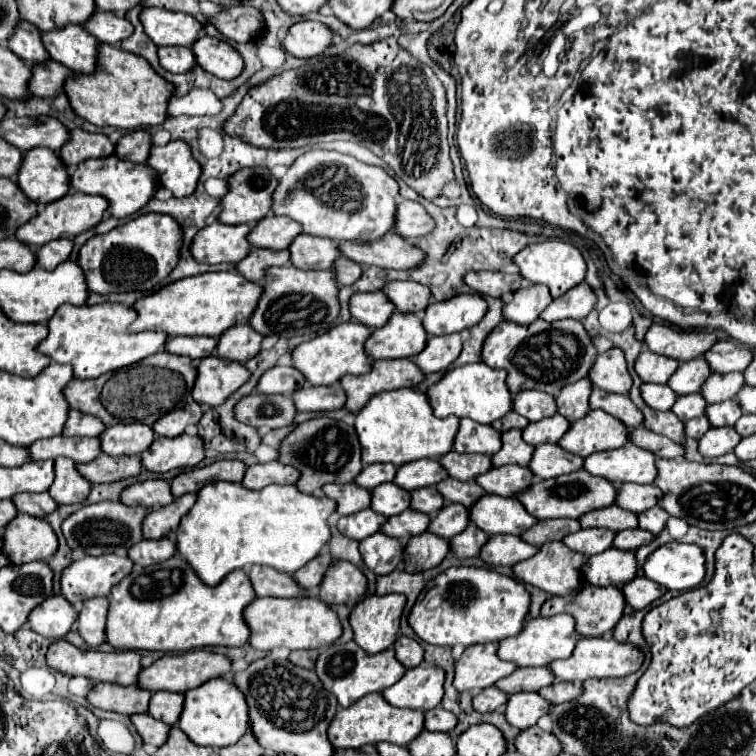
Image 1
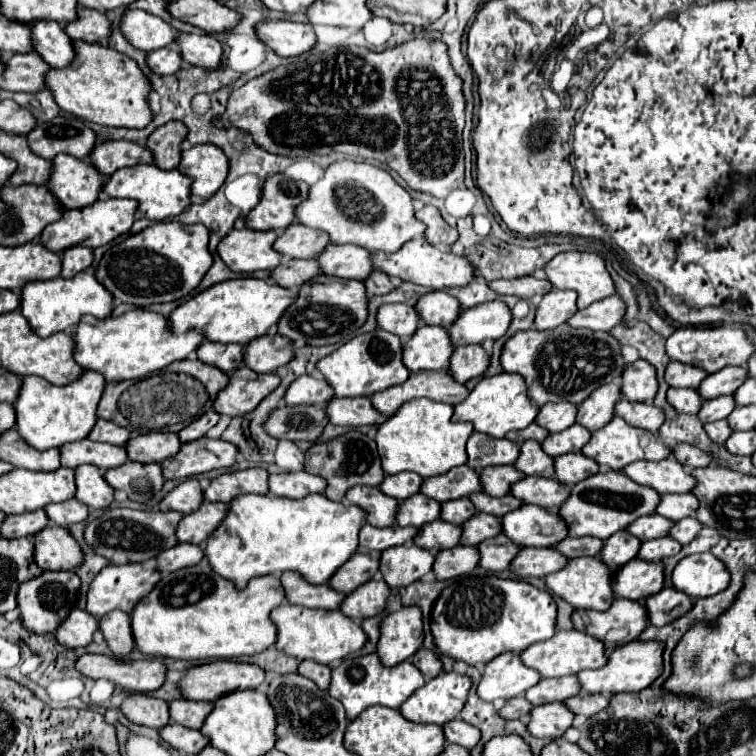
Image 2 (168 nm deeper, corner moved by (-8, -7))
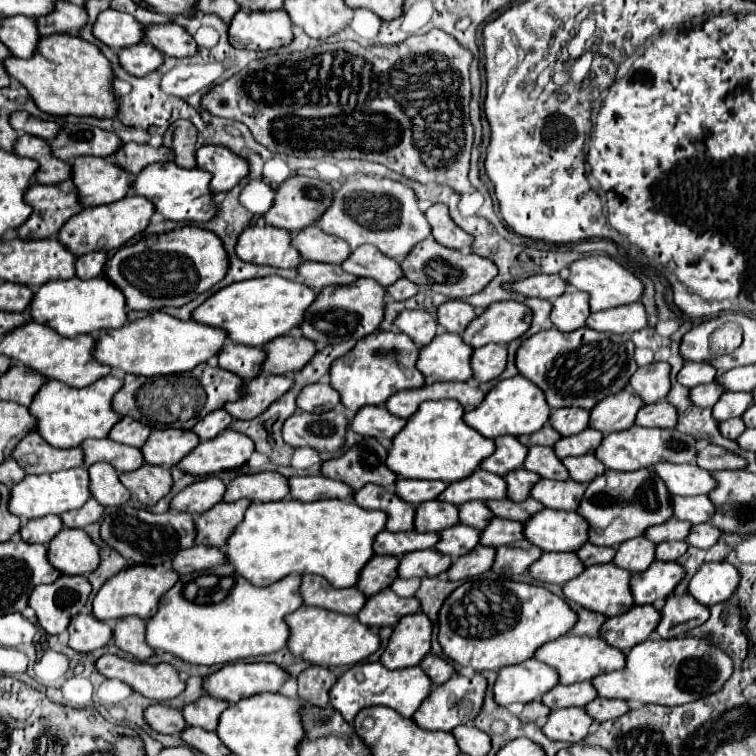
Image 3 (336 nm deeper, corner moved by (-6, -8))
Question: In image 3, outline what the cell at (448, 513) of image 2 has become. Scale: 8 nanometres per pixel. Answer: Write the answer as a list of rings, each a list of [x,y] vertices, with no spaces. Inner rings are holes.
[[[471,501],[471,503],[463,503],[459,507],[459,519],[461,519],[461,523],[483,531],[487,527],[487,523],[493,519],[493,513],[485,501]]]

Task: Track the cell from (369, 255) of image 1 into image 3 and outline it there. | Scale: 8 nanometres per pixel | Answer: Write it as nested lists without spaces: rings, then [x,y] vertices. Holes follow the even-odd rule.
[[[433,237],[421,241],[405,257],[401,267],[403,267],[405,277],[409,281],[419,283],[419,287],[423,287],[423,289],[443,293],[449,299],[463,299],[463,297],[469,297],[469,295],[483,291],[487,287],[487,283],[491,283],[491,279],[495,279],[495,273],[499,273],[499,269],[495,267],[495,263],[491,259],[475,255],[475,253],[463,253],[463,251],[447,249],[447,247],[439,245]]]

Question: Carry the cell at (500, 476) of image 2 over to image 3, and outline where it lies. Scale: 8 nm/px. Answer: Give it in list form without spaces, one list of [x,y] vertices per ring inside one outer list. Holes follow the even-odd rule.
[[[523,467],[511,471],[505,477],[505,481],[507,481],[507,497],[511,501],[523,501],[523,499],[527,499],[529,493],[531,493],[531,485],[535,485],[539,479],[541,479],[539,475],[531,473],[531,471],[523,469]]]

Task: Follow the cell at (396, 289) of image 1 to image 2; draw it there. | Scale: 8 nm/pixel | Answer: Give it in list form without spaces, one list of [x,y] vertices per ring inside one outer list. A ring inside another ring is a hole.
[[[427,292],[423,296],[419,296],[415,310],[419,312],[419,318],[425,324],[431,326],[441,326],[447,328],[455,322],[461,306],[457,302],[457,298],[449,296],[447,292]]]

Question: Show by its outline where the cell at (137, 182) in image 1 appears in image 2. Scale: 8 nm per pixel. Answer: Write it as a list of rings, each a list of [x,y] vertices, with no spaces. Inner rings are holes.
[[[137,164],[137,166],[127,166],[125,170],[117,170],[117,174],[107,176],[103,184],[103,194],[111,198],[131,198],[139,204],[137,206],[139,216],[147,220],[165,220],[165,218],[181,214],[191,204],[189,186],[191,186],[191,180],[179,174],[177,170],[159,170],[153,164]]]

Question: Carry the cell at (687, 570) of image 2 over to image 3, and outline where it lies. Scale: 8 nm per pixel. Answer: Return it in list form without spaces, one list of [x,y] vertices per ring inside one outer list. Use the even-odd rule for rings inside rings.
[[[705,563],[689,581],[689,593],[705,607],[729,601],[739,587],[739,571],[727,563]]]

